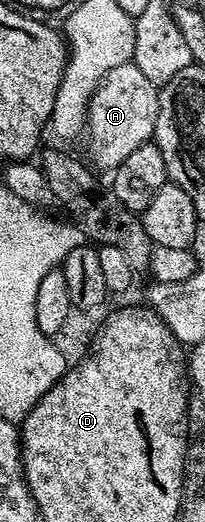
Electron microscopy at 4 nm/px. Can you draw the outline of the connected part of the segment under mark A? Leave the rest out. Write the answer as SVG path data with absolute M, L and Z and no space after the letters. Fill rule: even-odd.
M133 61L111 70L101 80L100 87L94 92L88 105L86 139L88 138L88 150L92 153L93 160L102 169L112 172L122 164L122 160L126 160L126 156L131 156L137 148L142 148L142 144L153 141L159 103L158 87L142 74Z

